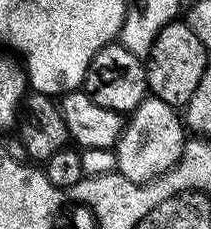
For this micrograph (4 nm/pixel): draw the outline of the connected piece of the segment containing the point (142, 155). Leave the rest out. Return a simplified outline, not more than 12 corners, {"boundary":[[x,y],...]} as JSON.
{"boundary":[[151,96],[132,111],[115,169],[153,182],[178,164],[186,127]]}

